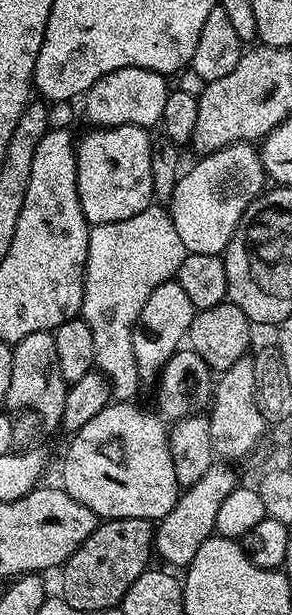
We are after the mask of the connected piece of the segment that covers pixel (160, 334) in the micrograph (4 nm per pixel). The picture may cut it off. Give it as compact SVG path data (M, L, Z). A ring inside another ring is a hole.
M175 281L158 285L158 289L146 297L146 305L142 305L142 313L138 313L138 321L132 330L136 376L141 384L148 385L151 379L152 382L159 380L160 371L170 361L170 357L181 350L196 313L196 307L190 305L190 296Z

